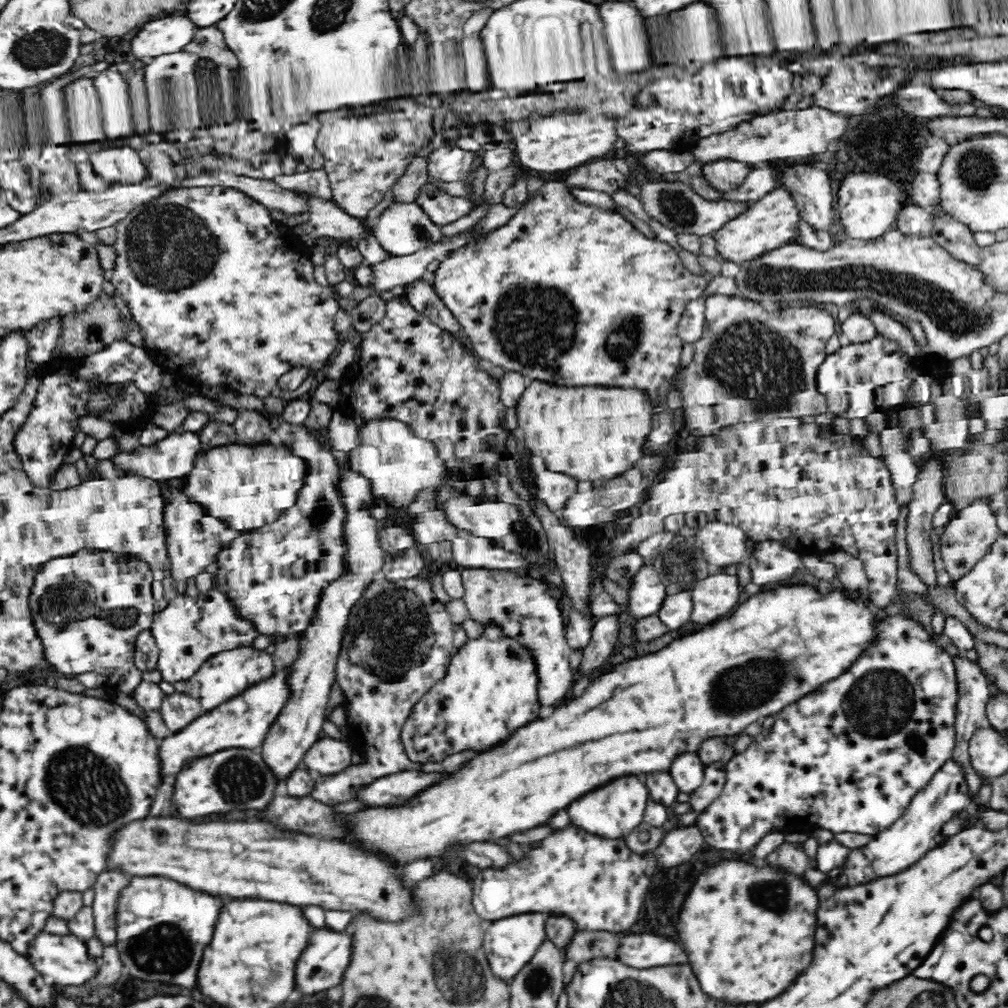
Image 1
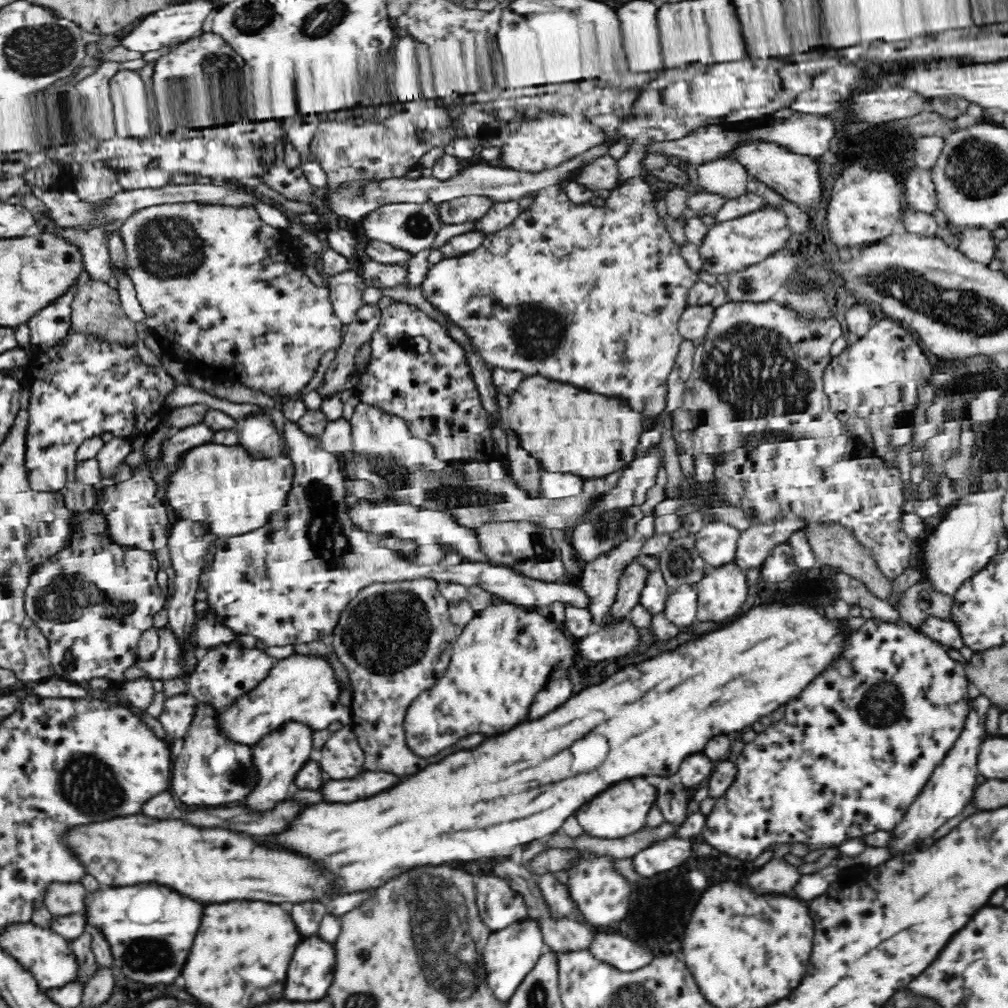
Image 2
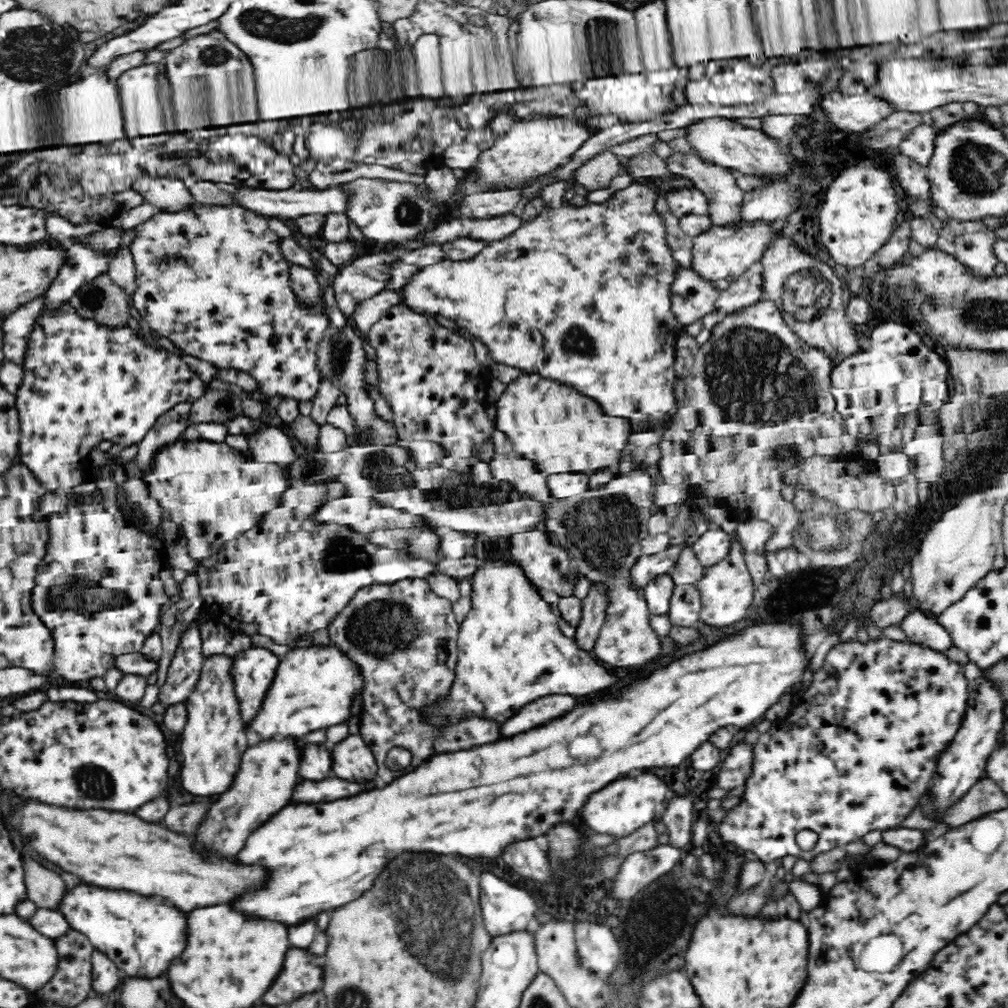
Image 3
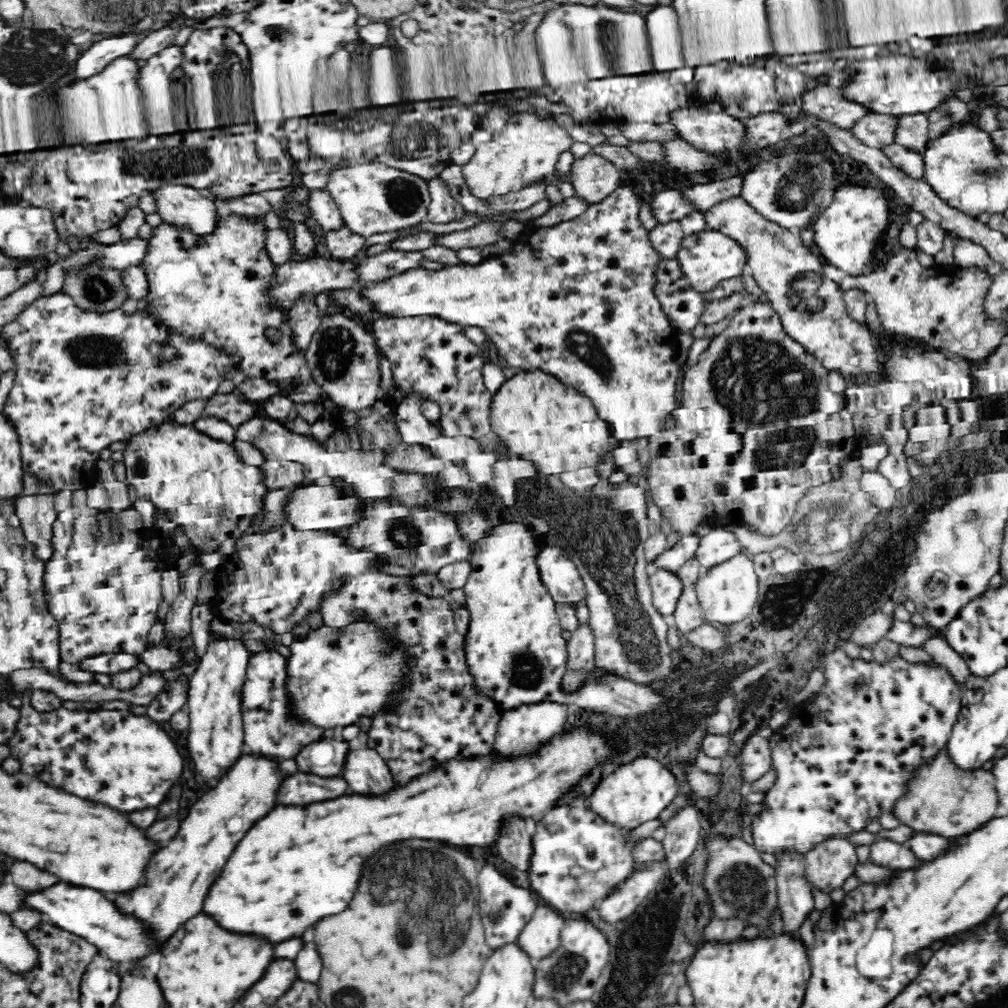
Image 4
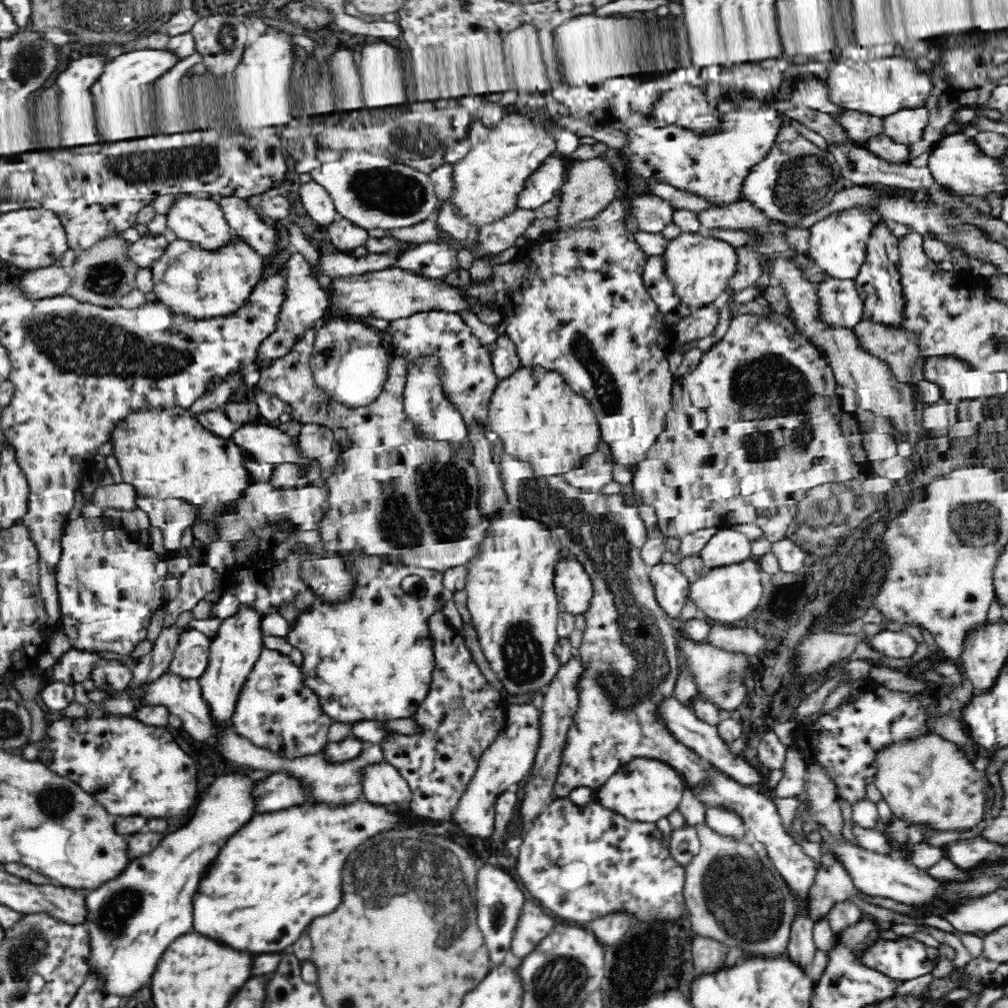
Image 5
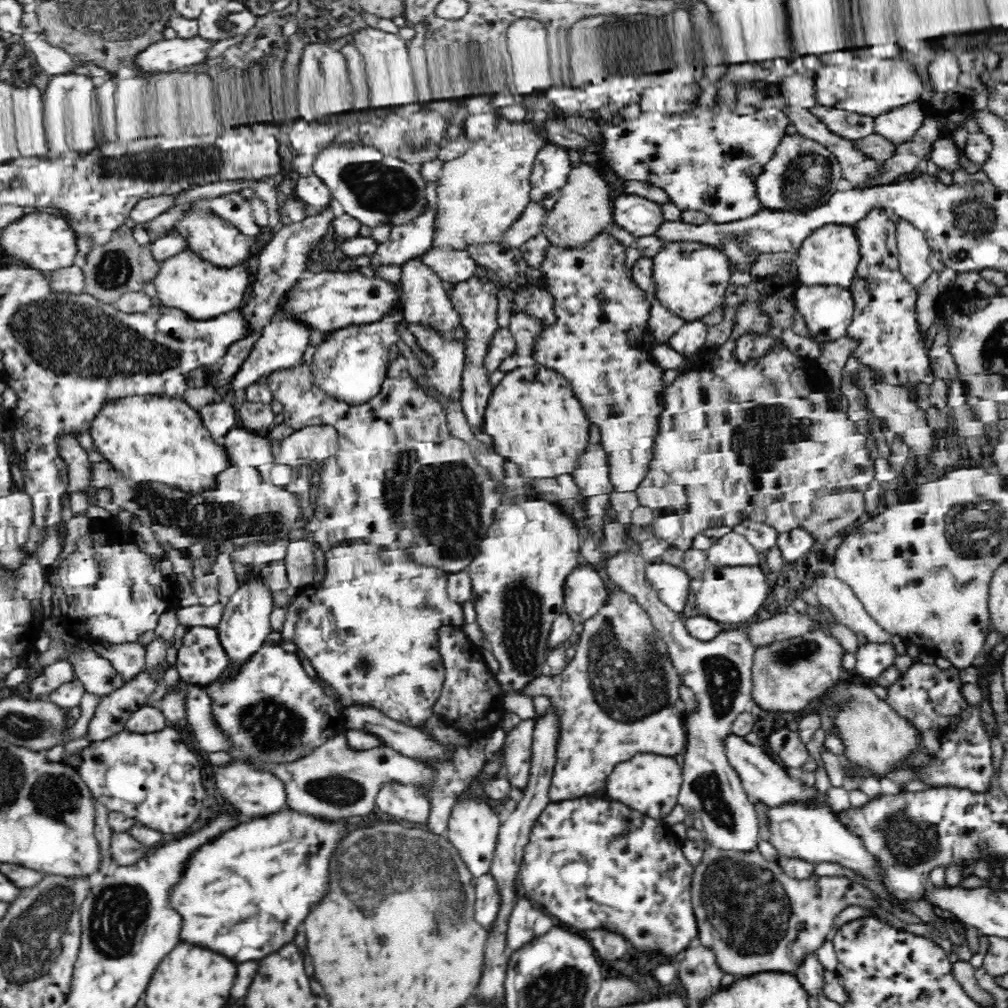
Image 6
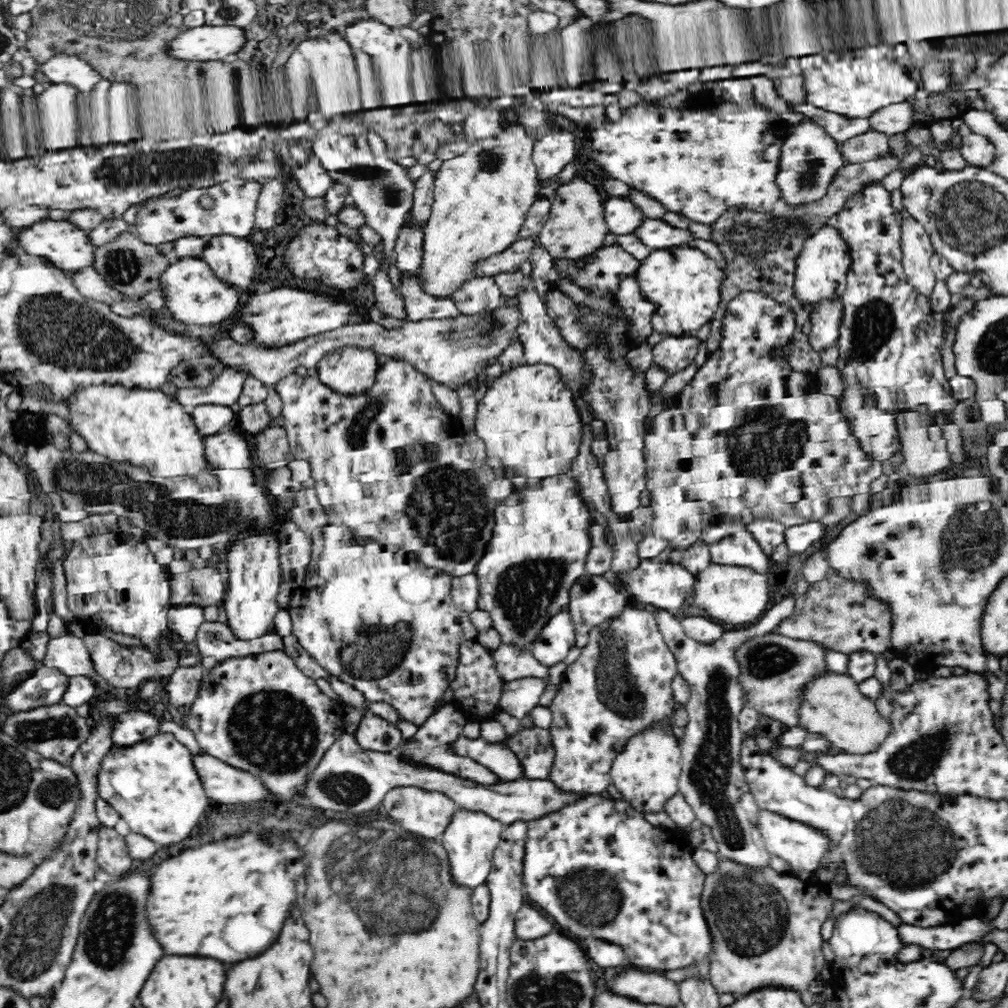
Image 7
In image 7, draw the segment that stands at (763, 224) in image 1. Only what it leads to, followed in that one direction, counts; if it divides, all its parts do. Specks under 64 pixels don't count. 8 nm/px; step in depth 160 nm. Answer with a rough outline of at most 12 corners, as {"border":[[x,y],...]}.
{"border":[[694,247],[652,251],[634,281],[664,337],[695,337],[724,272]]}

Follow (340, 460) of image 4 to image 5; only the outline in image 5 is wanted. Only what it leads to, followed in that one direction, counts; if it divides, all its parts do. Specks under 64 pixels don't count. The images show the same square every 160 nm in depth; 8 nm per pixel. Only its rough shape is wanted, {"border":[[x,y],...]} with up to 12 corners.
{"border":[[275,423],[242,424],[230,439],[254,462],[312,462],[299,458],[295,437]]}

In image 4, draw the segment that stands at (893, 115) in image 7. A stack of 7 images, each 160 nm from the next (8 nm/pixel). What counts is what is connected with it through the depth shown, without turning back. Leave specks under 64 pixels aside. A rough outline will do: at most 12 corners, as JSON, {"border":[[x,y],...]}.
{"border":[[928,115],[897,117],[894,143],[923,153]]}

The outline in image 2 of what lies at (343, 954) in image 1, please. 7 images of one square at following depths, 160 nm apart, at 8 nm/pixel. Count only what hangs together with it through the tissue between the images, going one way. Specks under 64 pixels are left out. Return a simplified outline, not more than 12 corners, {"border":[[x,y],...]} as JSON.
{"border":[[320,938],[294,950],[284,998],[326,996],[334,952]]}

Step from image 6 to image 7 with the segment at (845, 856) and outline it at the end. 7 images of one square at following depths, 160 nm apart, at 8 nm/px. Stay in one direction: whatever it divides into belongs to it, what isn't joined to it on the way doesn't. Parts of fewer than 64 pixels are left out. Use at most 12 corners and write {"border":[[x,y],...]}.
{"border":[[759,809],[757,826],[771,857],[789,873],[815,872],[828,839]]}

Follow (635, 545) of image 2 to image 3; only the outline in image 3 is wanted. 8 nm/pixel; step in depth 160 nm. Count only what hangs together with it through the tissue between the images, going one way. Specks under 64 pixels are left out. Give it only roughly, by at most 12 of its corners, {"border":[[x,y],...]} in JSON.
{"border":[[591,588],[573,636],[576,646],[592,654],[605,617],[607,596]]}

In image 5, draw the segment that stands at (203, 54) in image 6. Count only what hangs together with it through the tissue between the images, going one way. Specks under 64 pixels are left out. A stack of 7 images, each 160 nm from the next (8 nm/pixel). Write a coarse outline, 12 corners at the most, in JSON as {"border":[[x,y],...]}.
{"border":[[170,50],[114,54],[90,92],[100,140],[154,135]]}

